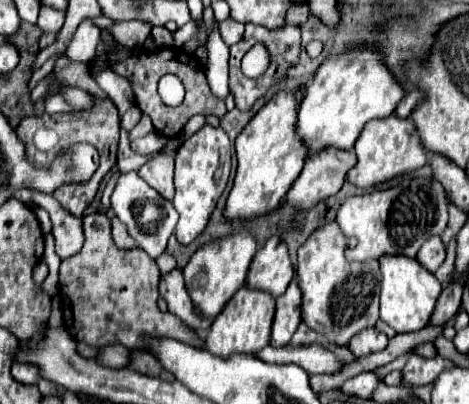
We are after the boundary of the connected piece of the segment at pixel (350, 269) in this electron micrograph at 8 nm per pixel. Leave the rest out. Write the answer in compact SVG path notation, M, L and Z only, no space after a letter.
M330 222L318 228L318 232L312 232L312 236L298 248L298 262L296 262L298 286L302 290L302 320L318 334L324 334L324 330L328 330L326 338L338 346L346 346L356 332L364 328L372 328L378 322L378 298L380 298L380 278L382 278L378 260L348 262L344 256L346 248L348 248L348 240L346 236L342 236L338 222Z

